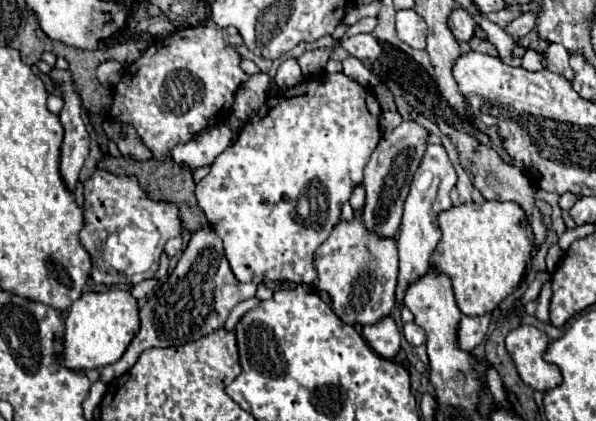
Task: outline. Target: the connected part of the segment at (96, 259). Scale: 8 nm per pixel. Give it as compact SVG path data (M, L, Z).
M97 170L91 178L85 180L85 224L79 232L79 240L83 248L91 256L91 280L95 284L123 284L129 282L123 274L109 268L101 258L101 246L113 230L121 230L125 226L139 226L147 230L157 230L161 234L159 248L169 240L183 232L179 226L179 210L175 206L167 206L167 202L151 202L143 190L139 190L139 182L131 182L131 178L115 178L115 174L107 174L105 170Z

